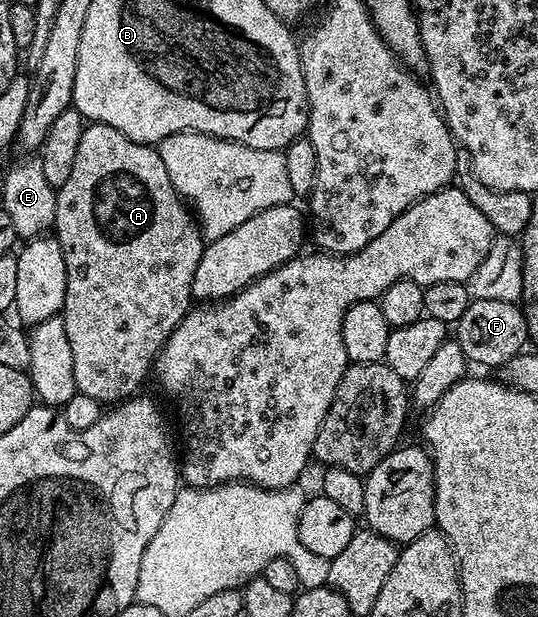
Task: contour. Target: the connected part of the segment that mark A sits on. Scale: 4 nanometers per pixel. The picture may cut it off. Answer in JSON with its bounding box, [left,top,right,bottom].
[53,124,204,403]

